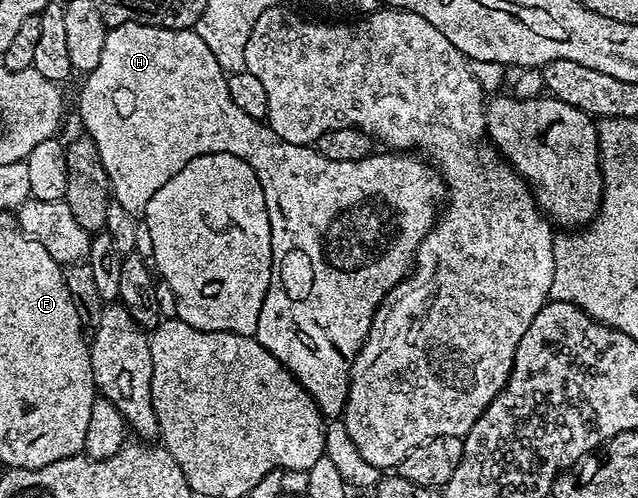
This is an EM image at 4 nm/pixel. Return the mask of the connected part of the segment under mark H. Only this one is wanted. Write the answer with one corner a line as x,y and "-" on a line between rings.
117,24
109,27
106,46
102,46
102,59
83,80
84,89
80,92
80,120
84,123
83,131
94,142
94,146
98,146
102,166
108,175
111,199
120,203
124,210
133,214
143,213
157,190
166,186
166,182
170,182
170,178
174,178
174,174
178,174
178,170
182,170
186,162
202,154
234,154
234,158
242,158
242,162
246,162
250,170
258,174
258,182
262,182
262,194
266,194
266,210
270,214
272,277
266,302
262,302
262,314
258,314
258,330
254,339
263,348
270,350
270,354
274,354
274,358
282,362
284,369
312,395
321,416
339,417
344,411
344,403
348,397
352,363
368,336
376,308
383,300
388,299
388,292
409,275
414,264
416,247
420,245
422,238
426,238
426,234
438,219
438,204
436,208
435,199
439,194
441,197
442,182
436,170
419,155
397,154
392,150
381,151
381,156
373,154
358,162
334,162
331,158
322,158
322,154
318,154
315,147
308,145
307,148
304,145
307,143
293,142
283,136
276,136
264,120
250,118
250,114
242,114
242,110
234,106
224,68
218,66
218,58
210,54
210,46
206,46
200,35
190,28
149,28
147,24

